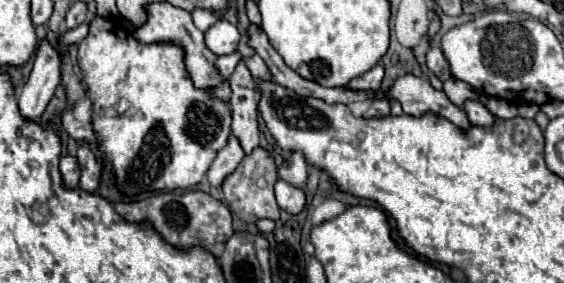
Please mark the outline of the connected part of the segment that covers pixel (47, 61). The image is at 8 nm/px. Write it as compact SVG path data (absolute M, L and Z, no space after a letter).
M42 40L34 58L32 74L18 100L22 116L26 116L28 120L38 120L58 84L60 84L60 52L48 40Z

